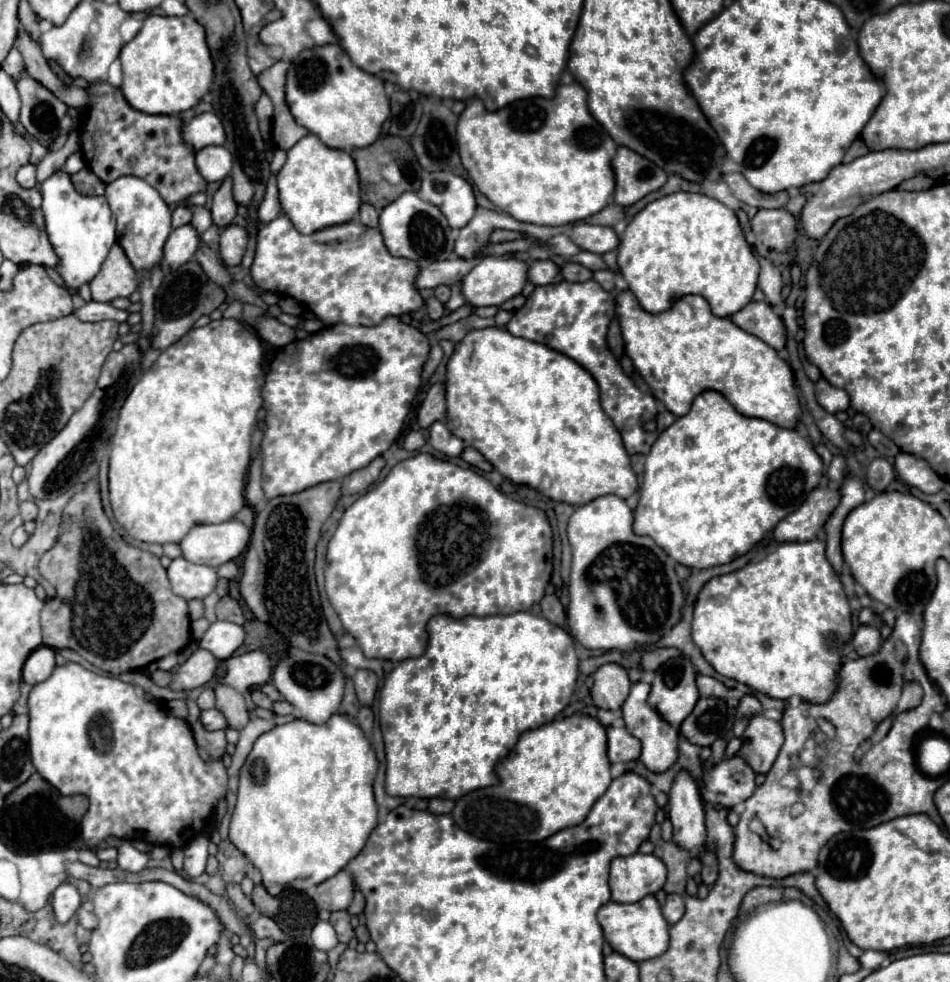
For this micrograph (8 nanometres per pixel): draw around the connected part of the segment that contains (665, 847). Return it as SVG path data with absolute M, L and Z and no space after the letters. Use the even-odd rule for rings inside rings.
M652 827L652 835L650 841L654 843L656 851L654 855L660 857L664 861L664 865L668 867L668 881L664 885L664 891L676 893L676 895L684 895L686 891L686 867L690 861L690 853L682 851L680 847L676 847L672 841L662 841L660 839L660 827Z

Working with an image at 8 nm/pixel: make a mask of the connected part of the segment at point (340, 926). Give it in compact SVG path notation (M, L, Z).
M334 911L330 915L330 925L334 927L338 941L350 941L350 937L354 937L354 929L350 927L348 911Z

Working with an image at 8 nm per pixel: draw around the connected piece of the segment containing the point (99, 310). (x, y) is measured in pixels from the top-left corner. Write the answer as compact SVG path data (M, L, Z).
M90 301L86 303L84 307L80 307L78 311L74 311L82 321L104 321L104 319L114 319L118 323L126 321L128 319L128 311L124 309L116 309L114 305L110 303L96 303L96 301Z

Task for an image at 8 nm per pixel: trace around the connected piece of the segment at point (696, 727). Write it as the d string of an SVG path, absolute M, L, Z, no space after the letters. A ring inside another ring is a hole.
M700 697L694 711L684 719L680 735L694 745L712 745L726 729L728 707L724 699Z

